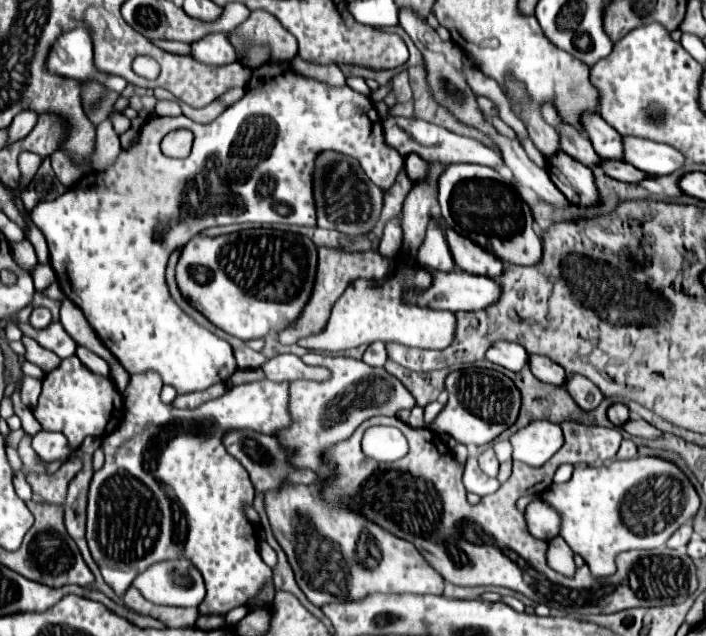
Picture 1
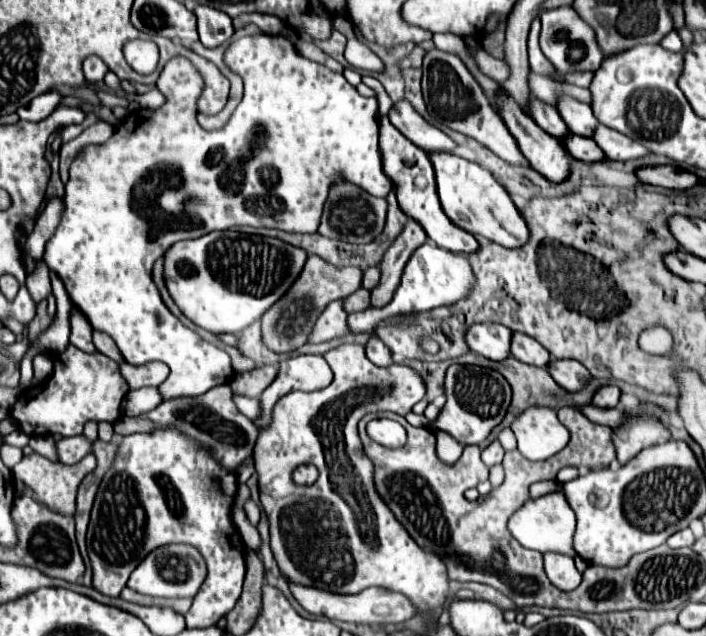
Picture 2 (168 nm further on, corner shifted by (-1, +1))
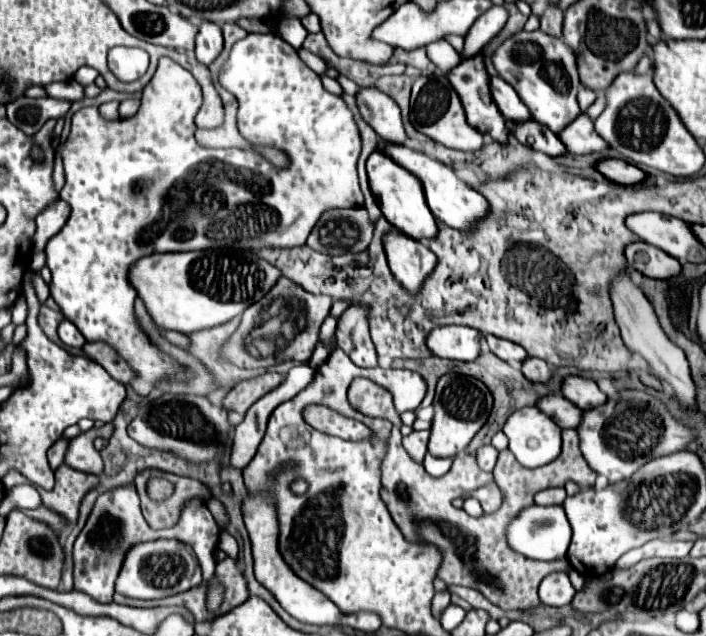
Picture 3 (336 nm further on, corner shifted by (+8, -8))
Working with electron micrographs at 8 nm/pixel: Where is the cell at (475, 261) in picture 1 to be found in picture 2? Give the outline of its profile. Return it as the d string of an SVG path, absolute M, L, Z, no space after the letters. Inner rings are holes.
M388 117L380 119L380 151L382 151L382 161L386 167L386 173L394 183L394 191L396 191L400 209L408 217L416 219L438 247L452 251L452 253L462 253L462 255L478 253L480 243L476 241L476 237L470 233L464 233L464 229L458 229L446 217L446 213L442 213L430 157L426 153L422 153L422 149L418 149L412 141L406 141L406 137L402 137L402 133L398 133L398 129L394 125L390 125Z

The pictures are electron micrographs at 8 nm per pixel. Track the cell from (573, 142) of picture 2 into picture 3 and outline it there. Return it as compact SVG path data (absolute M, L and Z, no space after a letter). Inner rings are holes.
M521 122L521 126L509 126L509 132L521 142L531 146L533 150L545 152L549 156L561 156L565 154L565 146L563 142L545 126L541 126L539 122Z

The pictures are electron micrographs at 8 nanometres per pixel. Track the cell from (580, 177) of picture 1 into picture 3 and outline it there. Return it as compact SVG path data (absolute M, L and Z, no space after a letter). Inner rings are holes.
M481 56L463 60L459 66L455 66L453 70L447 72L447 78L449 78L449 82L453 82L453 90L457 90L459 98L461 98L461 104L465 106L467 122L469 122L473 128L477 128L481 134L489 134L489 136L491 136L493 140L497 140L497 142L507 142L509 126L507 126L507 120L501 116L501 112L497 110L497 106L495 106L493 100L491 100L489 76L487 76L487 72L485 72L485 66L483 66Z

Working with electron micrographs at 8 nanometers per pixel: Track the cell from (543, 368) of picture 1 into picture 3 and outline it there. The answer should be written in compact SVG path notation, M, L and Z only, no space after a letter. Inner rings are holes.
M487 336L487 344L495 356L499 356L501 360L505 360L513 366L519 366L527 358L527 352L521 346L517 346L515 342L509 342L509 340L503 340L497 336Z

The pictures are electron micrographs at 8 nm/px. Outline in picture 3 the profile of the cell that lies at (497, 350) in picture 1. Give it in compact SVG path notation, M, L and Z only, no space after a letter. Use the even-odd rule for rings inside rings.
M437 326L437 330L429 332L425 344L439 358L471 362L481 352L477 336L479 332L469 326Z

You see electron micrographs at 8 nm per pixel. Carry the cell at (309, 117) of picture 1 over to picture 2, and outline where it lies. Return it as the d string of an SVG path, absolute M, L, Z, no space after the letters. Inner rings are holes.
M252 35L252 37L242 37L240 41L234 41L226 51L226 63L232 71L236 71L244 79L244 97L242 97L240 105L236 107L234 115L228 119L228 123L222 129L206 131L198 125L196 97L198 97L198 89L204 87L204 81L188 59L174 57L168 61L168 65L164 67L164 71L160 73L160 79L156 83L156 87L166 97L166 105L162 105L160 109L138 109L138 111L130 113L124 119L124 123L116 129L114 137L110 137L110 141L106 141L102 145L90 145L80 151L80 155L74 159L74 163L70 167L70 181L66 183L66 193L62 199L64 211L62 211L60 223L58 223L54 235L50 237L50 241L46 243L46 251L42 257L44 263L50 267L50 271L58 273L72 303L84 313L84 317L88 319L92 329L108 333L128 363L144 365L148 361L164 361L170 367L168 379L158 387L164 399L198 397L216 385L230 383L230 379L234 377L234 369L232 369L228 353L218 349L214 343L204 341L198 333L194 333L192 329L182 325L182 321L178 317L174 317L170 313L170 309L164 305L164 301L152 281L152 267L154 267L156 259L160 259L166 253L166 249L170 249L180 239L196 239L196 237L206 235L210 231L222 231L222 229L230 229L234 225L274 227L274 229L284 229L284 231L292 231L292 233L314 233L314 231L318 231L318 225L320 225L320 215L322 215L324 201L328 197L328 189L338 175L346 177L350 183L362 187L364 191L368 191L370 195L376 195L376 197L386 197L392 191L390 177L384 173L384 165L382 165L382 153L380 153L380 143L378 143L378 127L380 127L378 125L378 101L374 97L362 97L356 91L356 87L352 87L344 79L344 75L334 73L322 65L314 65L314 61L300 57L296 47L288 39L278 37L278 35Z

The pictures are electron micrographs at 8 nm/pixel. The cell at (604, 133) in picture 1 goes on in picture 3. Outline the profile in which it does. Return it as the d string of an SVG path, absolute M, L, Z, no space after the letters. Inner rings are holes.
M541 30L535 32L517 32L507 38L495 52L493 52L493 66L505 82L509 82L517 94L521 94L521 102L529 106L533 120L559 132L571 120L575 120L581 110L577 104L577 90L579 90L579 76L575 66L575 54L565 46L561 38L553 38L543 34Z

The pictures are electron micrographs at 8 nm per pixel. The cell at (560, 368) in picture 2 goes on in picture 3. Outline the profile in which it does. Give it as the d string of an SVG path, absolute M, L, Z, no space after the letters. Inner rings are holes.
M525 358L525 362L521 362L521 372L531 382L547 382L551 376L549 366L541 358Z

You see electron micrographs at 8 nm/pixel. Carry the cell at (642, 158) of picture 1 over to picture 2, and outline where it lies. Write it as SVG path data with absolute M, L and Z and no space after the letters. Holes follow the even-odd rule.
M604 125L596 127L594 141L604 151L604 155L612 161L630 161L630 159L640 159L640 157L650 155L650 149L646 149L638 141L632 141L630 137L614 129L608 129Z

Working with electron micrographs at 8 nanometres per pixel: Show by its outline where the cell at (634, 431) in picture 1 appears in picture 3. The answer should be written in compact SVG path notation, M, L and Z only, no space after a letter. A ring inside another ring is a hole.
M547 394L545 398L537 400L537 406L561 428L577 428L581 422L581 410L561 394Z

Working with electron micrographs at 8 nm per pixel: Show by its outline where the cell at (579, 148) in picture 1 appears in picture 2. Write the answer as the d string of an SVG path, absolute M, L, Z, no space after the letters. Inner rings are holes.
M534 99L532 105L530 105L530 117L534 117L534 121L538 121L538 125L546 133L550 133L552 137L562 139L562 137L568 137L570 135L570 129L562 121L558 109L554 109L554 107L538 101L538 99Z

